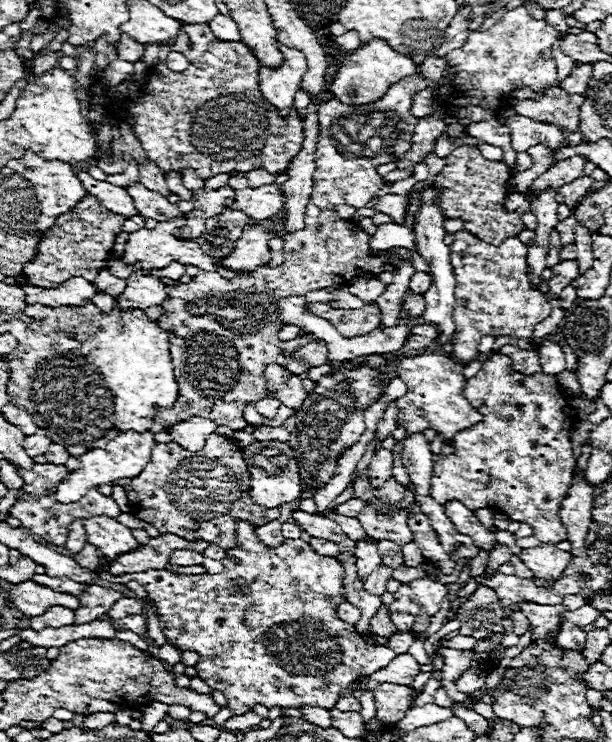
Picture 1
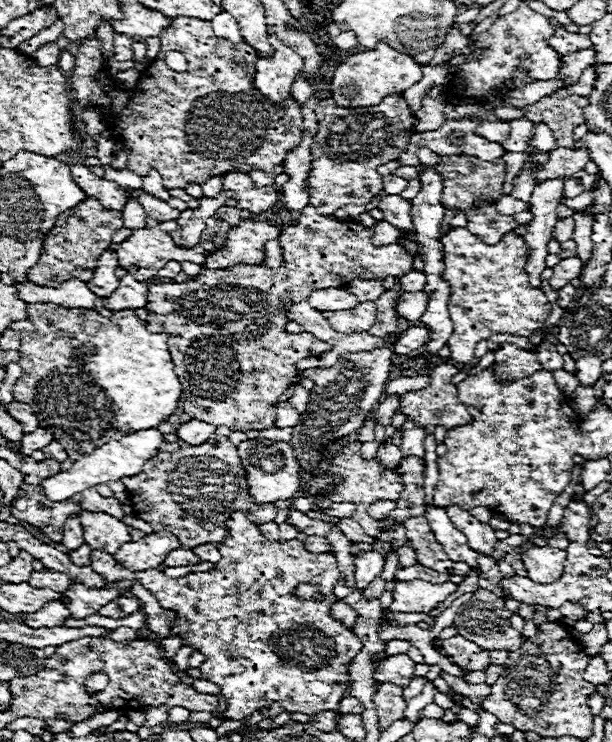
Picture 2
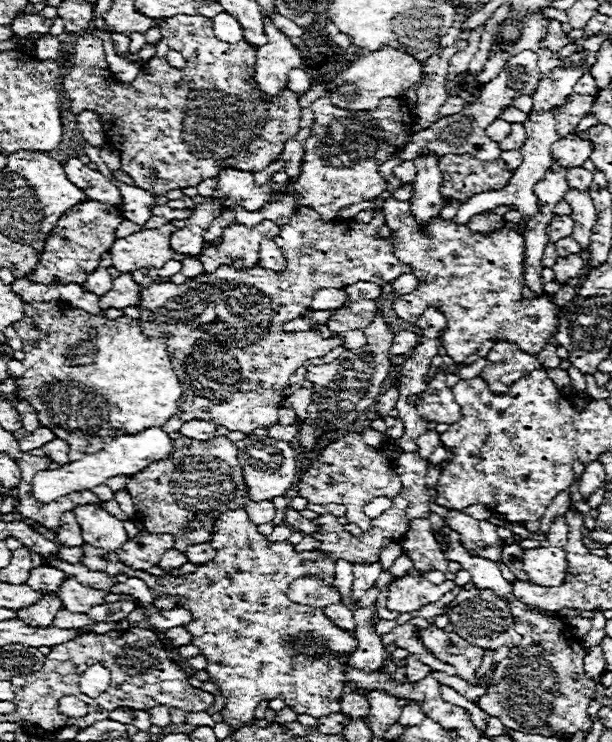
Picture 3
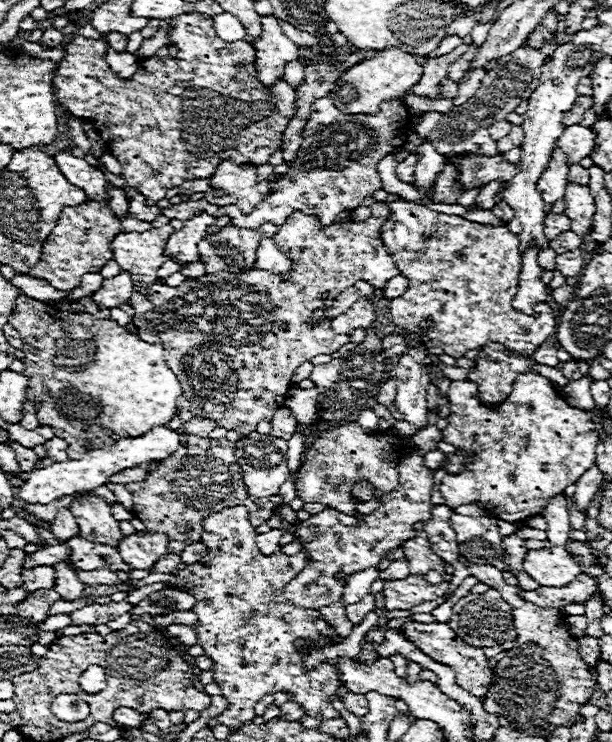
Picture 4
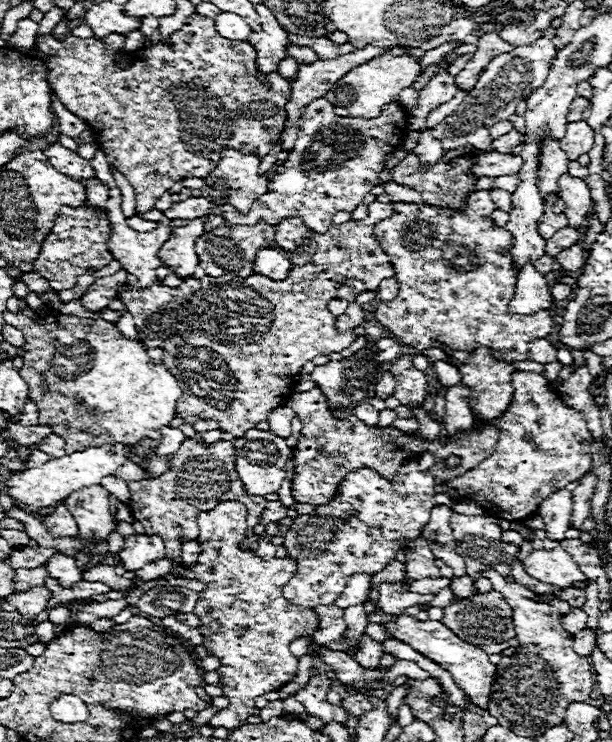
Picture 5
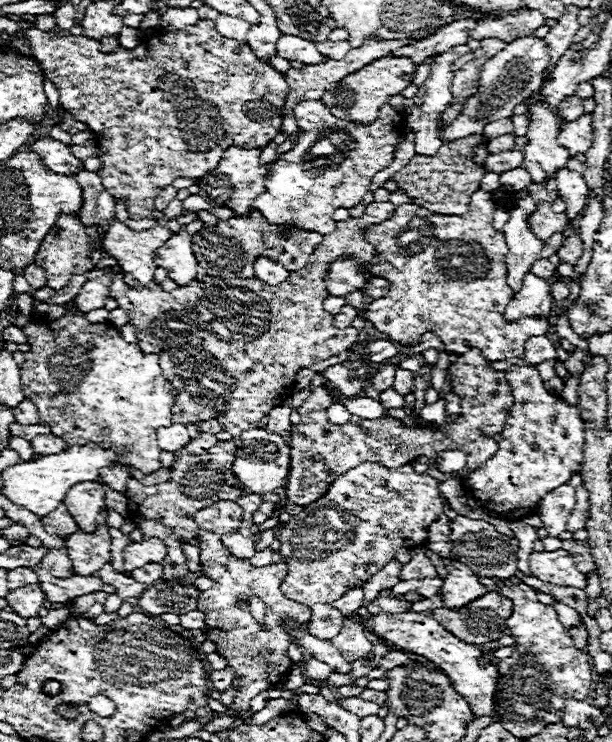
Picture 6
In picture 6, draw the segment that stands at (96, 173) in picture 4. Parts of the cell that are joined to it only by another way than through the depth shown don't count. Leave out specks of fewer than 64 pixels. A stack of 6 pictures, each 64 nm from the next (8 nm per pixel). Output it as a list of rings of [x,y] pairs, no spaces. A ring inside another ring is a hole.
[[[42,138],[38,140],[32,148],[32,152],[40,154],[40,158],[44,160],[44,164],[48,168],[52,168],[52,172],[60,172],[60,174],[76,174],[86,170],[82,160],[76,158],[70,148],[58,140],[52,138]]]

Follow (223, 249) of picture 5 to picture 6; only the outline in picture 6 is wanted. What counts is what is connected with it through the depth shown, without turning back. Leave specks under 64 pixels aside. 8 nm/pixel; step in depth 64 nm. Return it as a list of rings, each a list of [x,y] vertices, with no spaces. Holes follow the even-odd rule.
[[[252,212],[250,218],[230,218],[220,220],[212,228],[202,228],[192,238],[192,250],[196,254],[198,264],[208,272],[208,276],[220,276],[220,278],[252,278],[254,276],[254,260],[256,256],[270,256],[272,260],[284,264],[290,272],[304,268],[308,264],[308,256],[314,252],[316,244],[322,240],[322,234],[308,232],[308,230],[296,230],[290,240],[284,238],[280,232],[280,226],[268,224],[260,212]]]

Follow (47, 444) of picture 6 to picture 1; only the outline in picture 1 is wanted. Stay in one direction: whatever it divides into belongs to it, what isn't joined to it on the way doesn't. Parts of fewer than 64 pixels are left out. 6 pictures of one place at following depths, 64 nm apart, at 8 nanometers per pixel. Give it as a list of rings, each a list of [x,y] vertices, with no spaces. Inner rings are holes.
[[[50,444],[48,452],[44,456],[50,464],[66,464],[66,460],[70,458],[68,450],[64,450],[64,446],[60,446],[60,444]]]

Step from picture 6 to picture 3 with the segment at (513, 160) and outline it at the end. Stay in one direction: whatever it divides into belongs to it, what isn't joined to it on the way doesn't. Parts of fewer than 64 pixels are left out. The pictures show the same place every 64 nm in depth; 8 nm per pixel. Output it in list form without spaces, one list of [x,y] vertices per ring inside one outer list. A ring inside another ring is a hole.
[[[440,156],[440,170],[444,178],[442,198],[446,202],[460,200],[462,204],[480,192],[504,188],[512,178],[502,160],[482,162],[474,156]]]

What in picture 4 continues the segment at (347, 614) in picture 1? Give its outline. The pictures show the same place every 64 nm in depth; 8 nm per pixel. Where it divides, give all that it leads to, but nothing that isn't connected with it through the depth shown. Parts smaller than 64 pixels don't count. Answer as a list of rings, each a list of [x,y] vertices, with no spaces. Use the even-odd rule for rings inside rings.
[[[336,602],[336,604],[330,604],[330,606],[324,606],[324,608],[318,608],[320,614],[324,616],[324,620],[338,630],[338,636],[350,636],[354,624],[346,618],[346,606]]]

